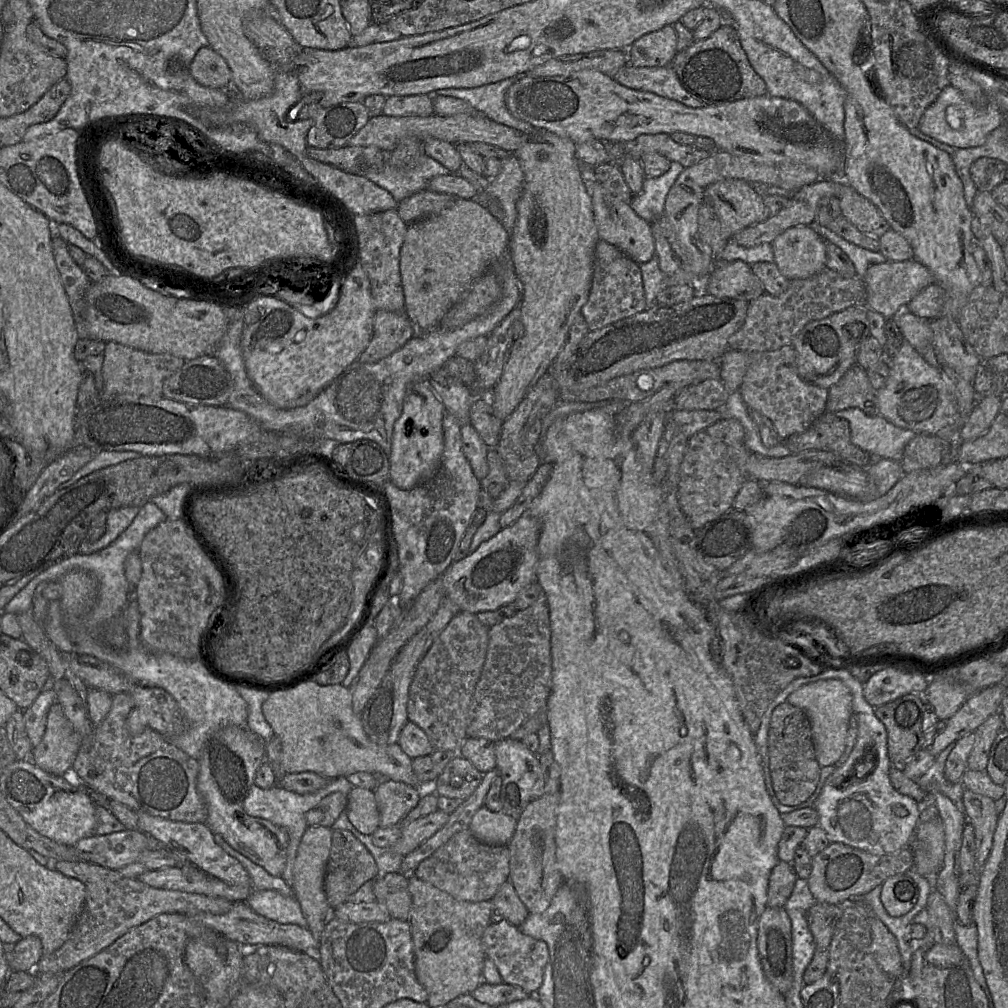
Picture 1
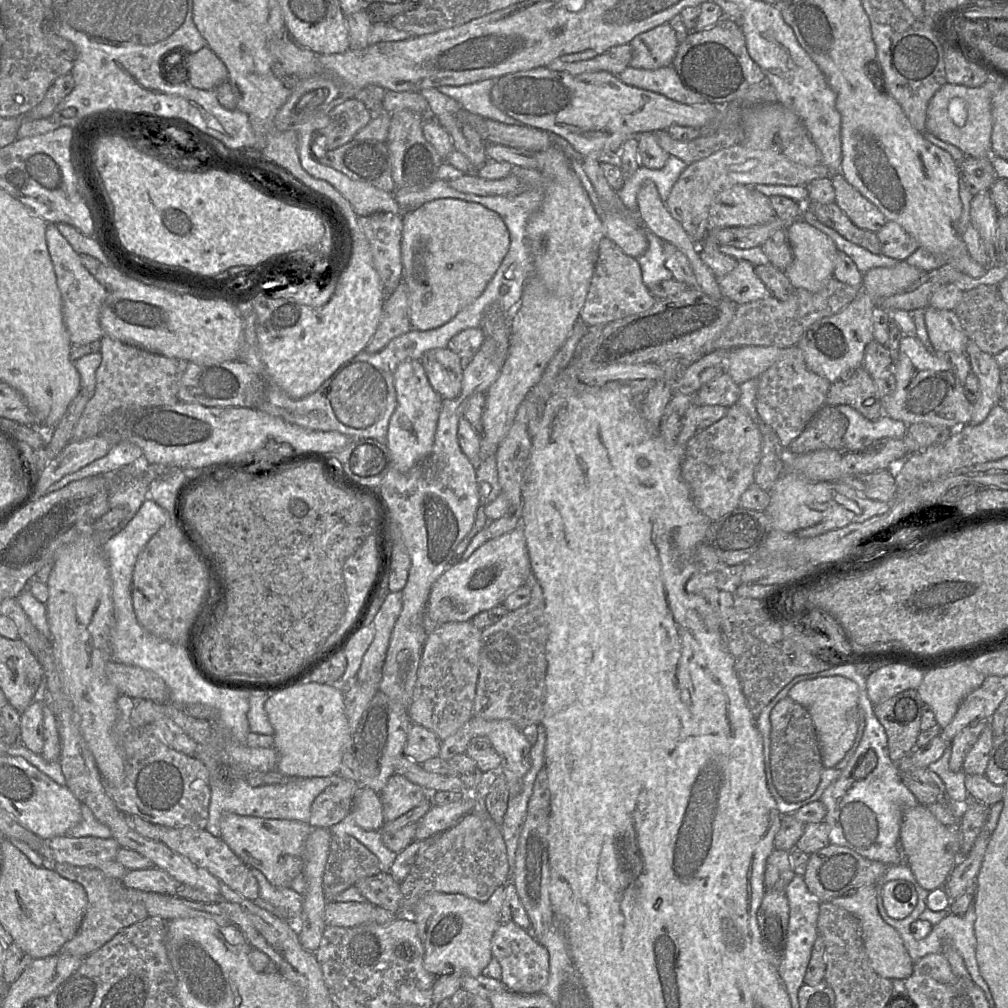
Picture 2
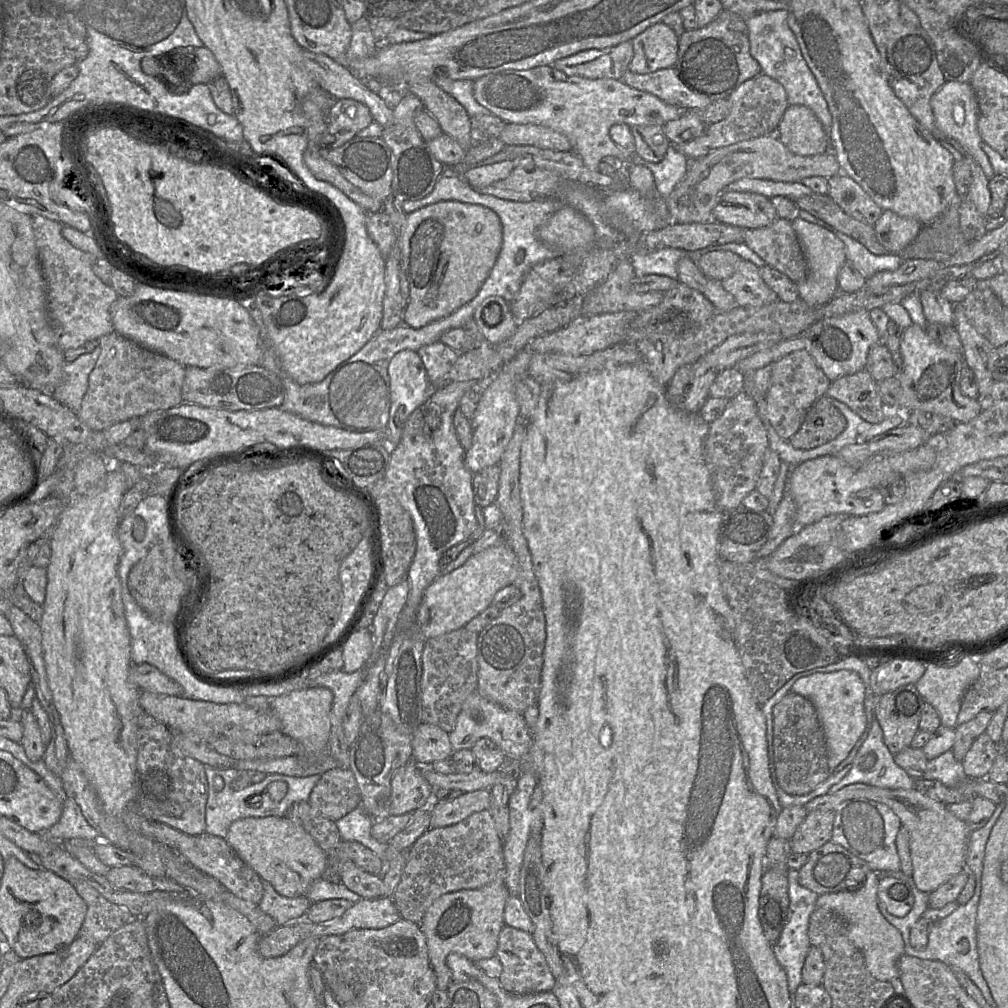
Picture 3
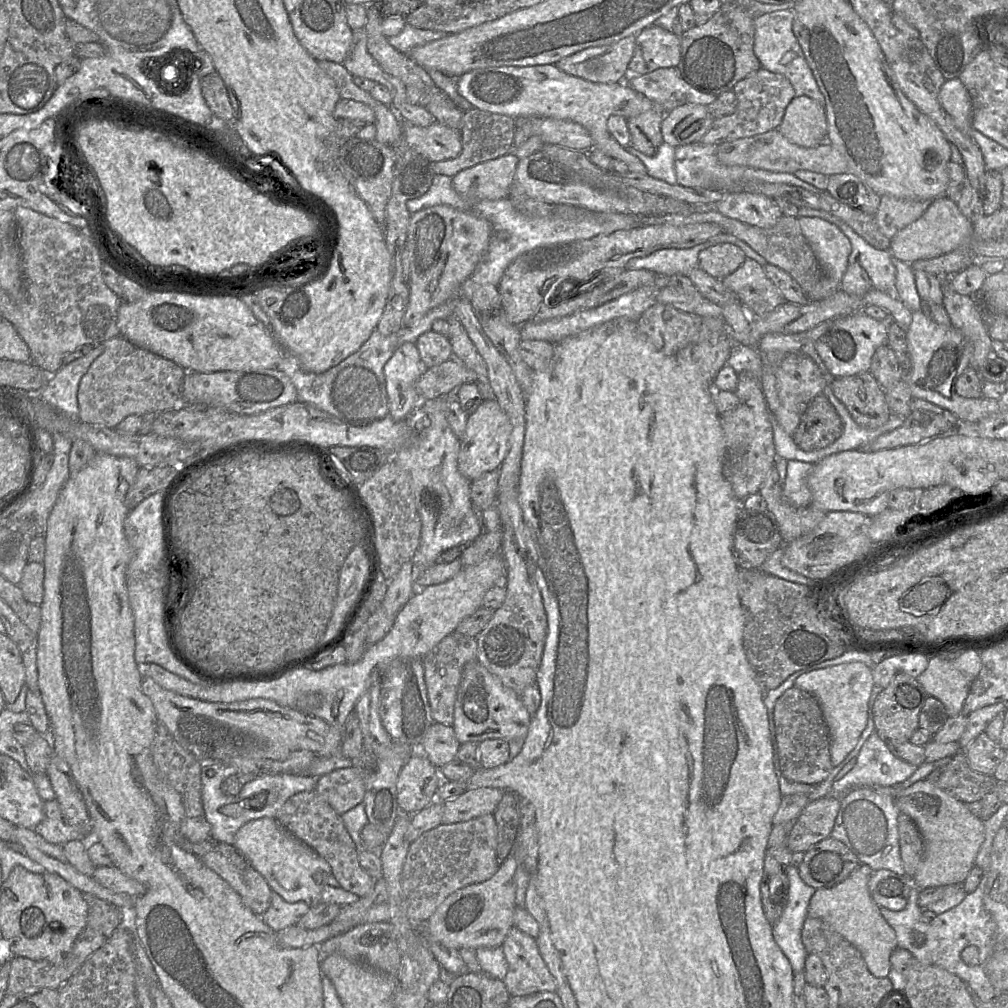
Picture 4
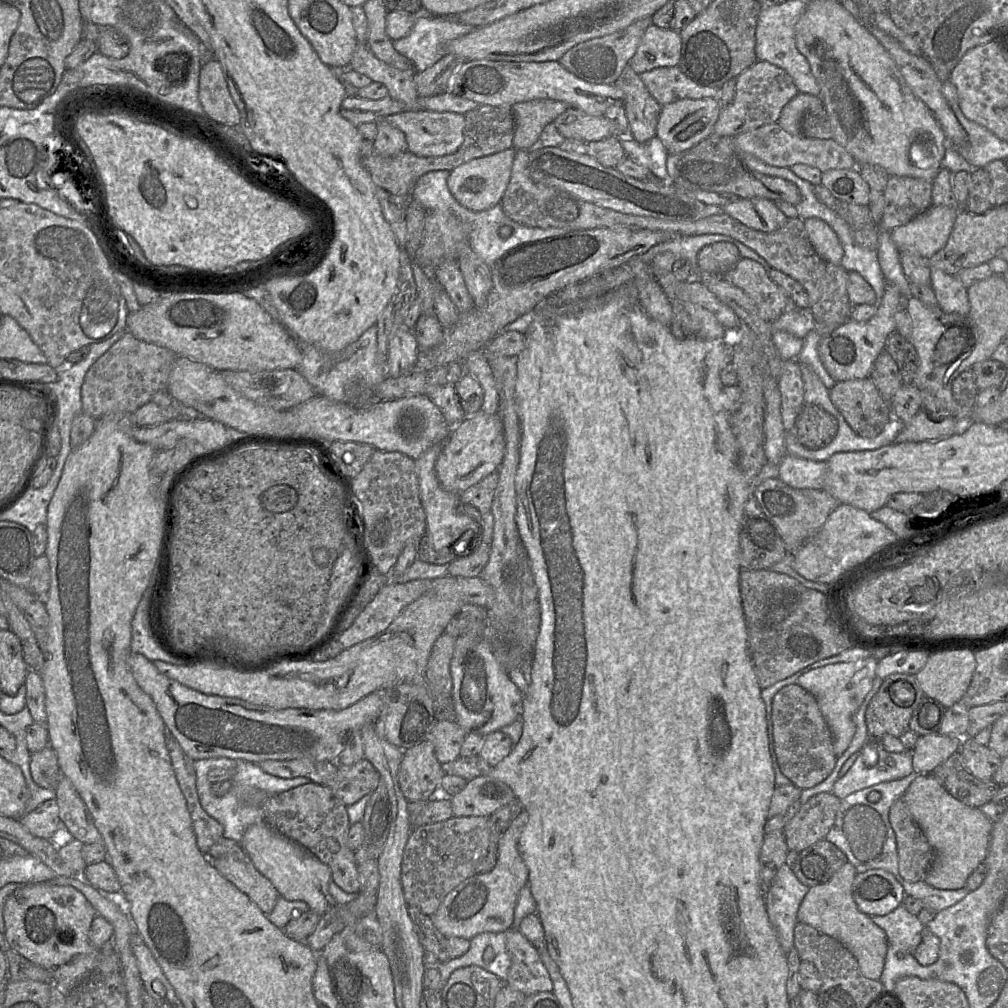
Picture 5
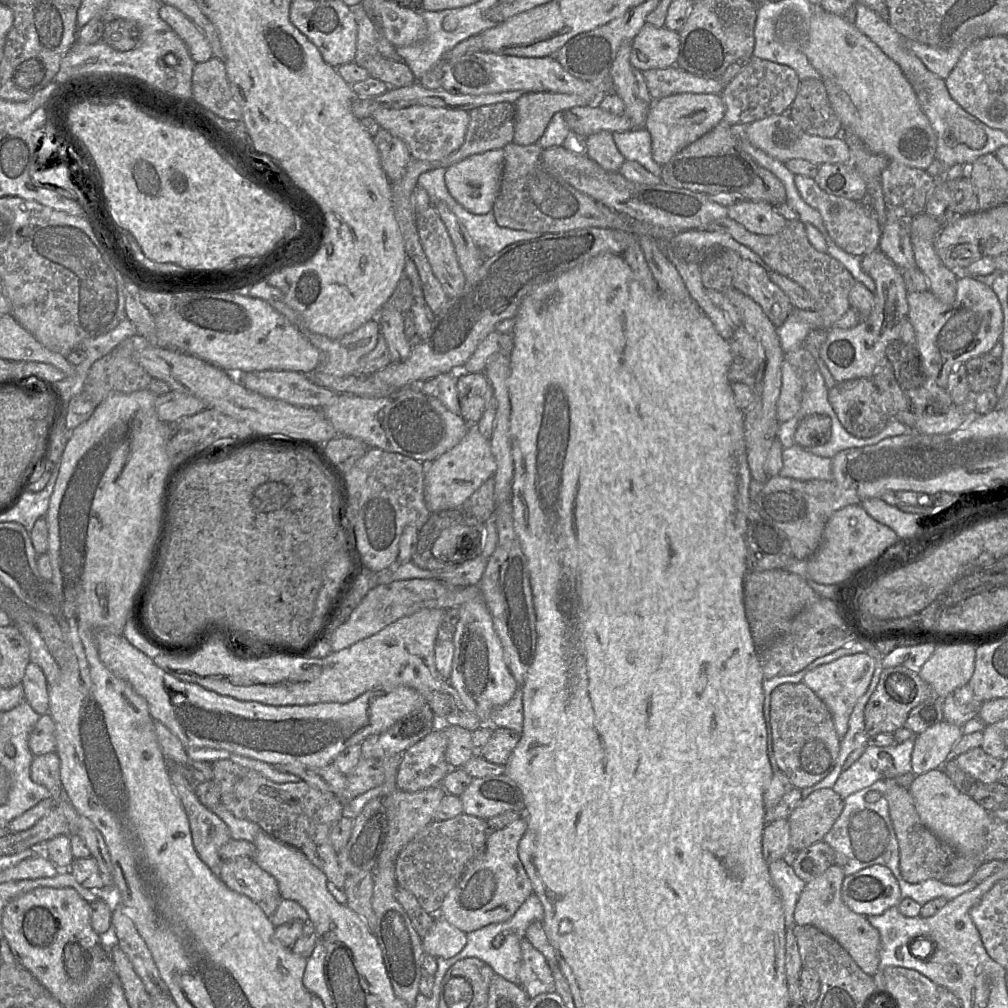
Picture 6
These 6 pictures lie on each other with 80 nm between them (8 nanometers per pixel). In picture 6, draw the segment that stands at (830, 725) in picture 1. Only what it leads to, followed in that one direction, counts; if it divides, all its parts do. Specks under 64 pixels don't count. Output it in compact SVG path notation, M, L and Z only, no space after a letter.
M857 653L822 664L808 671L803 677L803 684L810 688L824 702L831 713L840 740L848 731L850 715L858 699L867 691L875 668L875 660L867 653Z

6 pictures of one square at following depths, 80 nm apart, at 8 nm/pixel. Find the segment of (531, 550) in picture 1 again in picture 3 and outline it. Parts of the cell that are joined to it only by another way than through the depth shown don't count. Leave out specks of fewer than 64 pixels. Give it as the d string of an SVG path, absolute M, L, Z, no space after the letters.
M507 543L471 555L463 566L450 573L440 574L426 588L416 615L419 631L425 639L430 639L465 627L492 605L500 589L514 583L516 575L516 556Z

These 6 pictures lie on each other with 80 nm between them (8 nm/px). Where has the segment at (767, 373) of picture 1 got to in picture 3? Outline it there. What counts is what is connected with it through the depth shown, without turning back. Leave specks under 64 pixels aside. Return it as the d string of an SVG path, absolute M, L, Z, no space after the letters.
M805 349L794 351L772 365L772 375L766 395L766 415L778 435L790 440L801 427L807 411L814 402L826 395L832 381Z

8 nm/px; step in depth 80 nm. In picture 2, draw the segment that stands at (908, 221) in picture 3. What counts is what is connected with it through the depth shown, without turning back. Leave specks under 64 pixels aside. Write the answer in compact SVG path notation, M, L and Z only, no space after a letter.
M886 221L876 236L882 254L898 261L906 260L919 247L916 240L893 221Z

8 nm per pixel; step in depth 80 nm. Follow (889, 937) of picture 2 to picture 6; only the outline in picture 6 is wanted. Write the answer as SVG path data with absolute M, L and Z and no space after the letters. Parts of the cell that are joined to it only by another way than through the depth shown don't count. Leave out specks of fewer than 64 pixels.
M833 864L819 877L806 883L794 910L796 925L814 926L835 939L868 975L873 976L880 961L880 934L867 917L853 912L843 901L841 887L846 877L843 869Z

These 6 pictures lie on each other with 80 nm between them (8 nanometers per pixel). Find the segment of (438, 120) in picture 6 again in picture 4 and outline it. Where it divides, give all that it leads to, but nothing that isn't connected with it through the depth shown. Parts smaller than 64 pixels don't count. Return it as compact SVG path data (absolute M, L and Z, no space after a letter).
M436 121L427 127L403 122L401 140L430 162L456 158L463 149L461 131Z

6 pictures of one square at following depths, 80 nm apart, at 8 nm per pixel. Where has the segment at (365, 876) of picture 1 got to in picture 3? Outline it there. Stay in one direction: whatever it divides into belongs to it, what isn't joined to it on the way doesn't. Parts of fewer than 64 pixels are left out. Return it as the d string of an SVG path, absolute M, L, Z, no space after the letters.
M343 840L327 855L327 866L322 878L339 884L341 867L347 861L354 862L370 874L383 875L383 861L370 849L359 842Z

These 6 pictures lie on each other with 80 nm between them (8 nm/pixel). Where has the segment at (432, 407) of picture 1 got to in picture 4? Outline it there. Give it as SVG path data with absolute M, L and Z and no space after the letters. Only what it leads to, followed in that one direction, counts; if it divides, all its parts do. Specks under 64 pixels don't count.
M416 343L402 344L384 366L389 415L395 421L408 418L420 404L415 384L426 371Z

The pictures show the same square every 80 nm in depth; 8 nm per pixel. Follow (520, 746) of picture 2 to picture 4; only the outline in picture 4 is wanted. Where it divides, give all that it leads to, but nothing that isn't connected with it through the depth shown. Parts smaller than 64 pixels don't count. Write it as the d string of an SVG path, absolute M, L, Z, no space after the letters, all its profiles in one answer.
M477 660L470 661L464 666L454 705L452 725L460 745L494 738L507 742L516 738L526 738L530 720L531 716L520 695L504 686L497 676Z

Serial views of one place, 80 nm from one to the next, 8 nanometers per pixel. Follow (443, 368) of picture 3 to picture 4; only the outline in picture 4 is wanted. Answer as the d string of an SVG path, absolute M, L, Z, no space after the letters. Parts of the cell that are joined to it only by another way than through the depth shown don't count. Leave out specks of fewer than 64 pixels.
M432 329L417 339L416 346L426 371L454 358L449 338Z

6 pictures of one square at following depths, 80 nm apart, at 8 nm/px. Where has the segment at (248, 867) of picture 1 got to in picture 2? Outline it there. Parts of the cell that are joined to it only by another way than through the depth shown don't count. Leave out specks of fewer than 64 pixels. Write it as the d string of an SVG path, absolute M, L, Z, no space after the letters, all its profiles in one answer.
M250 867L252 874L259 885L259 897L274 907L287 911L289 919L300 917L303 905L303 896L290 887L276 887L265 875L256 868Z

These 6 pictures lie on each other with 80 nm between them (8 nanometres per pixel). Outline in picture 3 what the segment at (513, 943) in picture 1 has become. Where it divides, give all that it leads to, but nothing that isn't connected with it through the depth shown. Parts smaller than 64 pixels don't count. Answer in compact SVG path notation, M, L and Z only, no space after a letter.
M504 925L499 933L496 956L502 964L499 982L507 992L515 995L538 994L549 992L555 986L556 980L545 956L530 933Z

